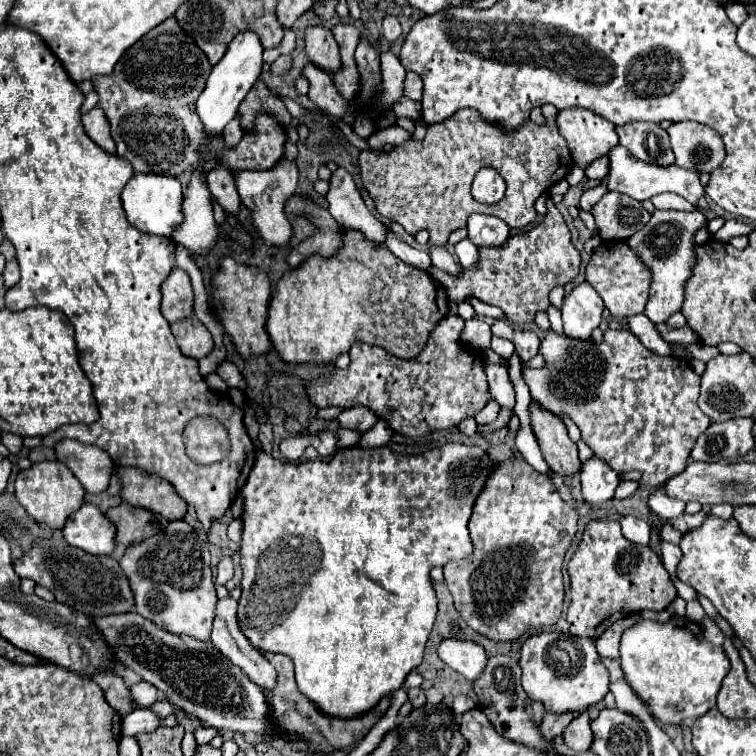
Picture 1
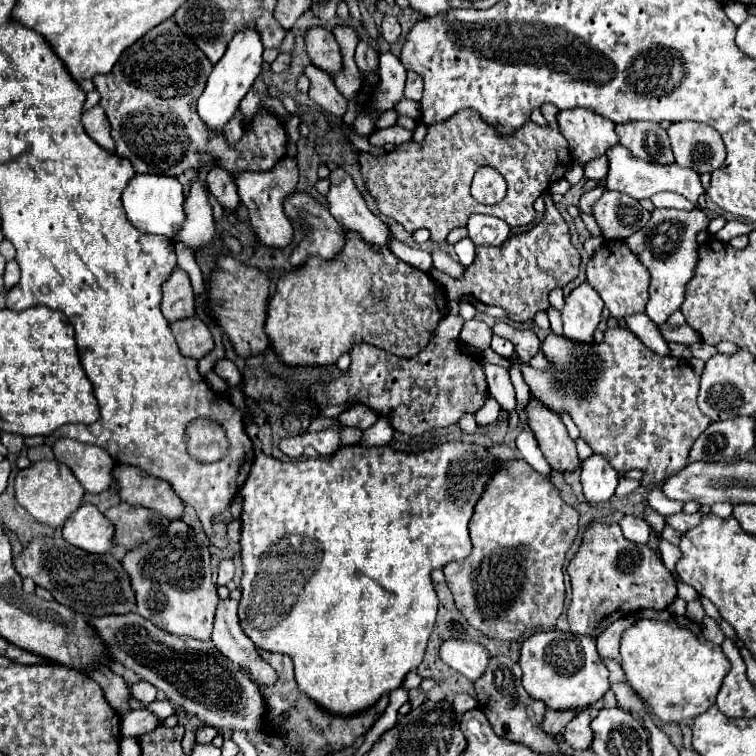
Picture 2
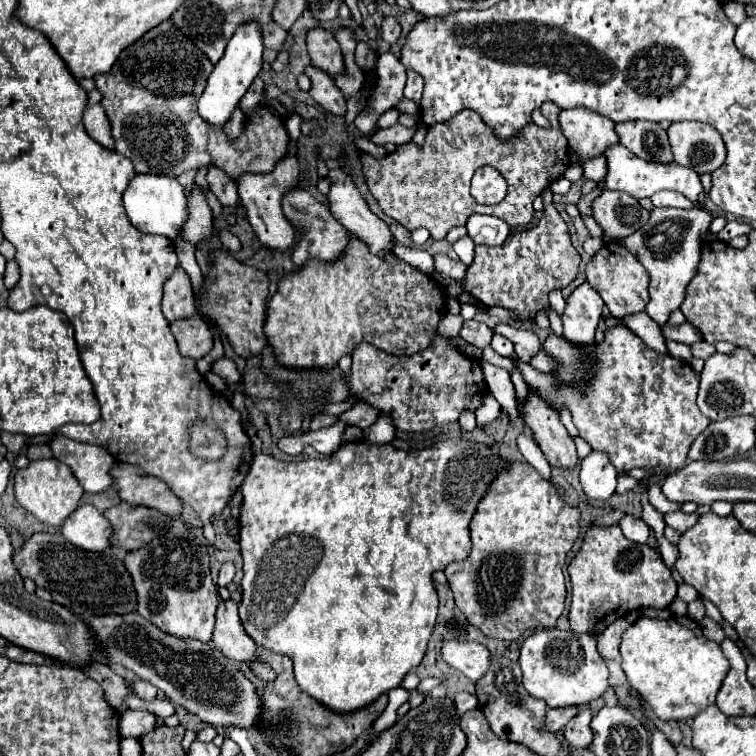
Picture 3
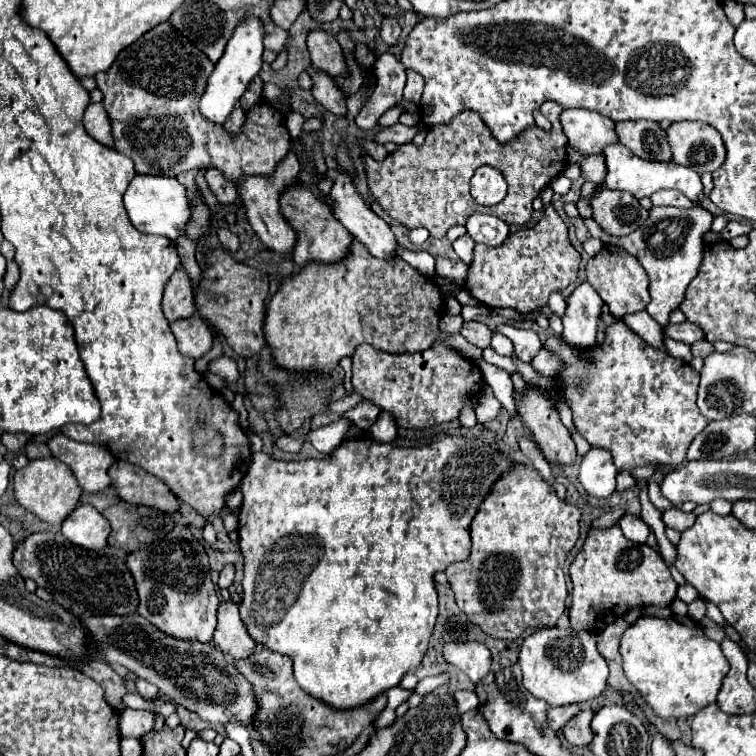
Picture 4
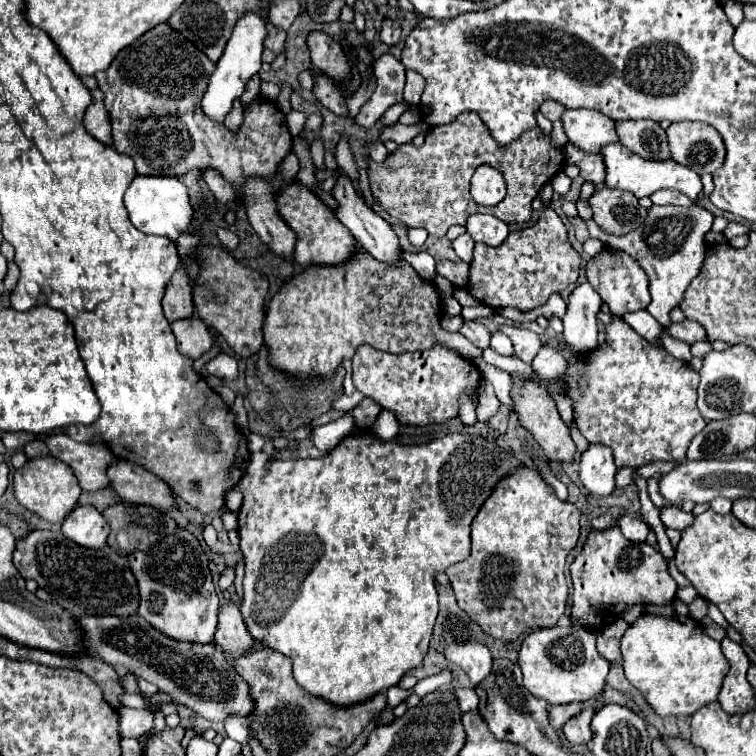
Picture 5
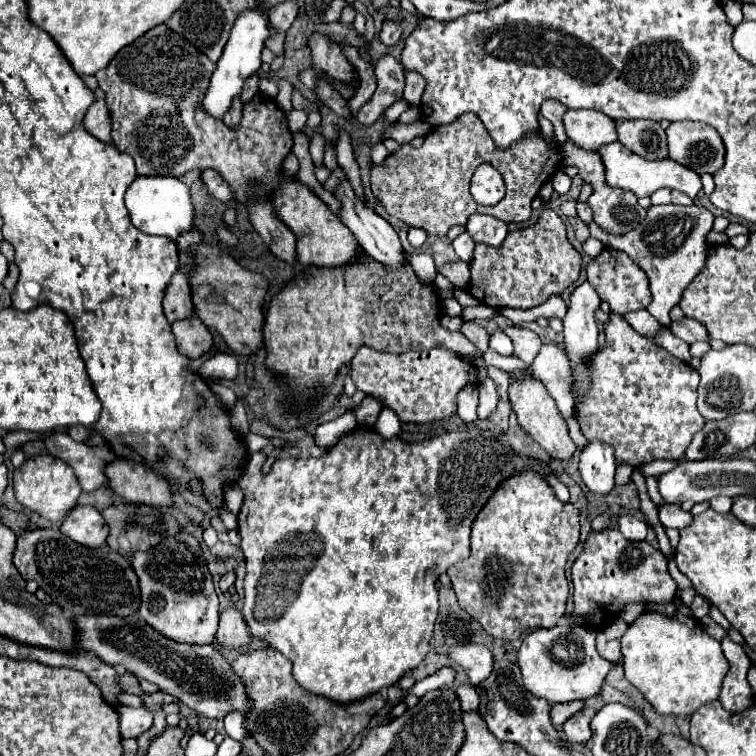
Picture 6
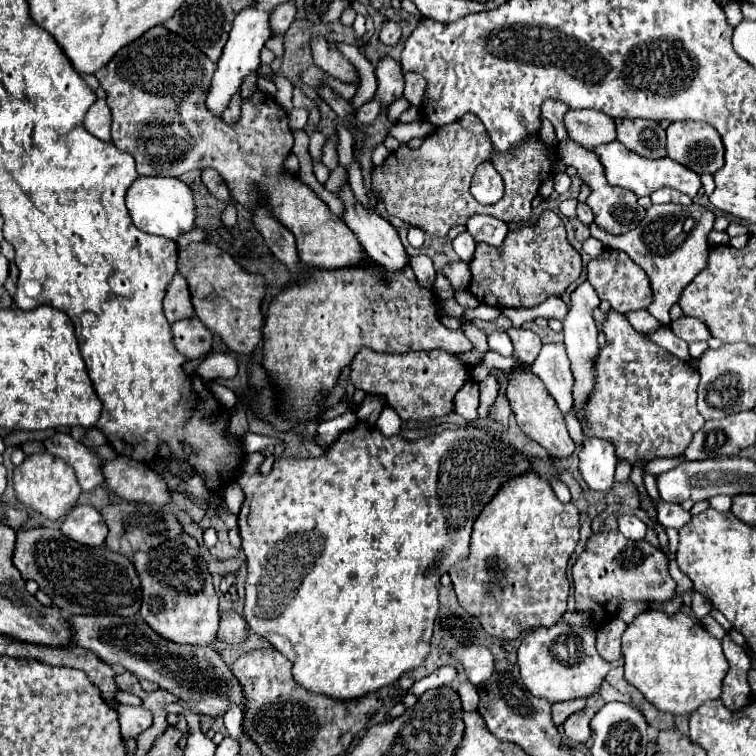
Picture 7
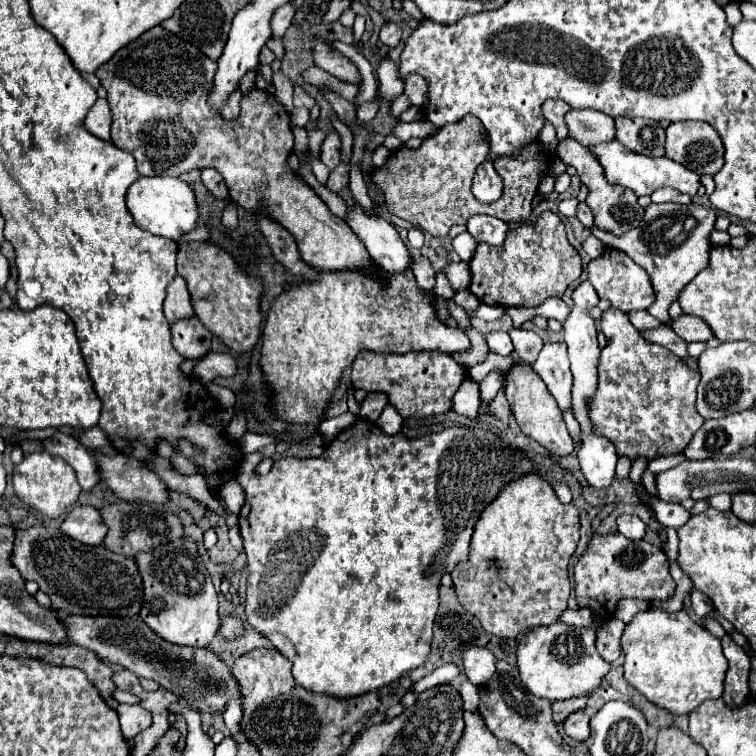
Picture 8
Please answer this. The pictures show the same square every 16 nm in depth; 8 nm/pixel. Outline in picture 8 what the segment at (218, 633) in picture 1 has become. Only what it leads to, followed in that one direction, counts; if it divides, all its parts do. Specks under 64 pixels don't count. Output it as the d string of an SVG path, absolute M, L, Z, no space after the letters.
M232 616L224 618L224 622L222 622L222 636L236 638L240 634L242 634L242 622L238 618L232 618Z

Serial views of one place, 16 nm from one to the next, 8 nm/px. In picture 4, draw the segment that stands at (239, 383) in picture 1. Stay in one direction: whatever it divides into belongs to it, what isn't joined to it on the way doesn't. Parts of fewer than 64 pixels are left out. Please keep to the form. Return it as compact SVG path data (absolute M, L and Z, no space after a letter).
M226 354L218 356L216 360L212 360L212 362L208 364L206 372L208 372L208 374L216 374L216 376L220 376L222 380L228 380L228 382L234 382L238 379L236 360L230 358L230 356L226 356Z

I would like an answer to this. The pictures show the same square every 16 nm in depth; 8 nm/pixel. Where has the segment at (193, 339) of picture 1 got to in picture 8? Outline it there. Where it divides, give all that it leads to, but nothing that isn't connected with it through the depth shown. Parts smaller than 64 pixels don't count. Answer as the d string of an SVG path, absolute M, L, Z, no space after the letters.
M196 316L172 324L172 344L184 358L202 358L210 350L210 340L212 334L196 320Z

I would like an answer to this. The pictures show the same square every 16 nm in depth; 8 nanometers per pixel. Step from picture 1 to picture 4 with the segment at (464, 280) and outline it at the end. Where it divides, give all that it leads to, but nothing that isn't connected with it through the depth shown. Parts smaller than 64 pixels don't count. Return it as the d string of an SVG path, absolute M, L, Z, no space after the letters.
M548 185L540 193L544 204L542 218L538 224L526 230L510 232L504 244L492 248L476 244L474 260L468 270L464 288L484 306L490 308L514 308L528 314L548 302L552 292L564 290L578 278L580 254L568 240L568 230L562 218L552 208L553 191Z

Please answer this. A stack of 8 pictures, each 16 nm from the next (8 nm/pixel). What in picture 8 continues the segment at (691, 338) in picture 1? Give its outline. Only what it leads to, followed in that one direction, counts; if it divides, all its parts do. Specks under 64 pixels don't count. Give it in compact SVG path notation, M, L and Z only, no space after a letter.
M682 314L674 320L674 332L686 342L694 342L694 340L706 342L714 338L712 330L708 328L708 324L704 324L704 320L700 320L698 316L688 316L688 314Z

